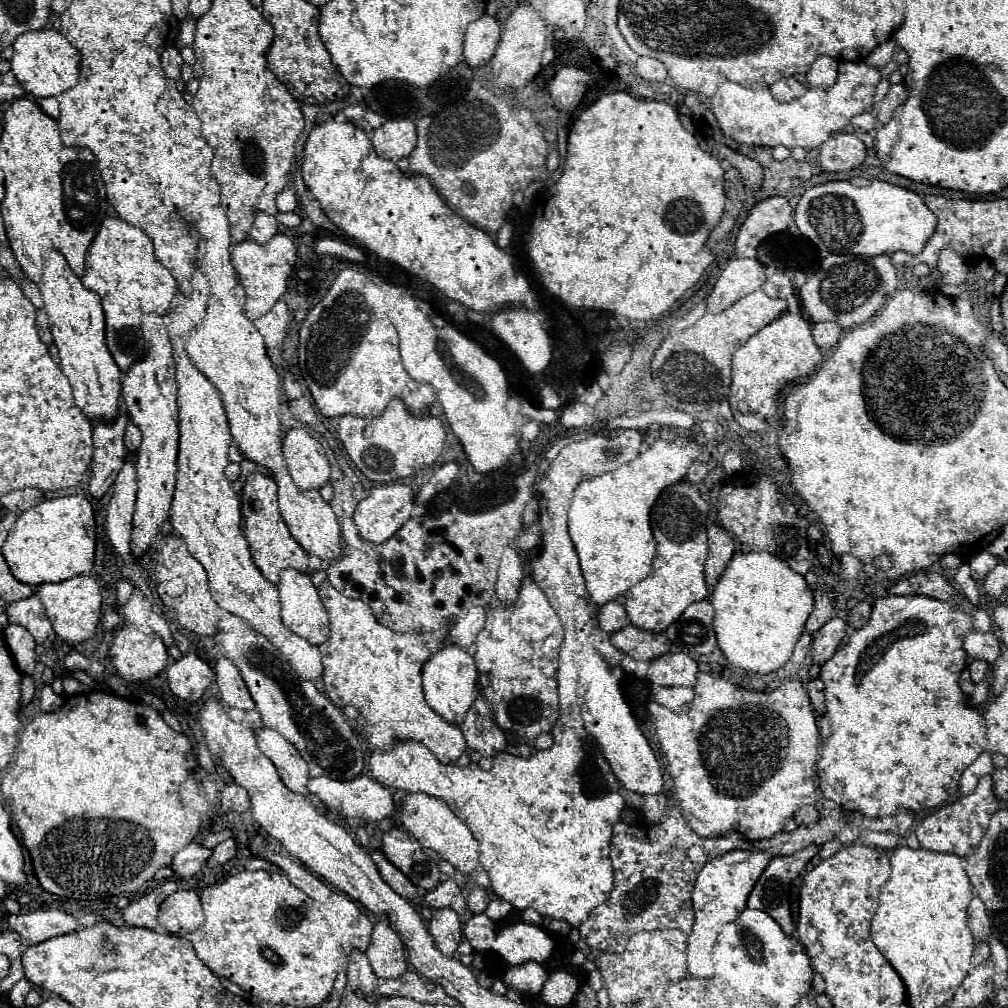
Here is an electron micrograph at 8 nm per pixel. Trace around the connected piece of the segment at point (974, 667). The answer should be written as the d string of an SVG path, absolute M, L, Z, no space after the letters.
M980 659L972 661L972 663L968 665L968 673L970 673L970 679L972 679L972 681L976 681L976 683L984 681L984 677L986 677L988 669L990 669L990 665L988 665L986 661L980 661Z

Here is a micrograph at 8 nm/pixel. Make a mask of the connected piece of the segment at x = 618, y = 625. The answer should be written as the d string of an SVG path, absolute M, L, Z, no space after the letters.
M608 601L606 605L602 605L600 615L598 615L598 625L606 633L614 633L614 631L630 625L624 605L620 605L618 601Z

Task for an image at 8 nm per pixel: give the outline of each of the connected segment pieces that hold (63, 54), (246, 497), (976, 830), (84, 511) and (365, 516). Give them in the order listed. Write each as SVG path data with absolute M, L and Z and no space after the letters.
M52 29L26 31L14 41L12 47L14 47L14 57L10 61L12 73L26 93L32 93L34 97L56 97L78 83L82 55L60 31Z
M252 475L246 481L244 493L242 493L242 517L244 517L244 535L250 543L252 559L258 565L258 569L264 573L266 579L270 579L272 583L278 583L278 573L284 567L308 571L310 555L294 541L294 537L290 535L286 523L282 521L282 517L278 513L274 479L264 477L264 475Z
M982 777L980 785L972 793L960 797L952 805L946 805L942 809L934 811L922 823L916 825L914 833L920 841L920 847L940 851L940 853L956 853L960 857L972 855L978 849L978 843L990 825L990 817L994 815L992 807L996 807L996 799L992 793L992 779Z
M84 495L42 497L42 501L24 511L6 543L2 555L12 575L26 585L42 585L46 581L64 581L72 575L91 572L96 550L95 519L92 503Z
M399 481L375 486L370 495L356 505L356 511L352 515L354 523L358 525L360 537L372 543L388 541L410 519L412 509L415 508L414 497L411 487Z

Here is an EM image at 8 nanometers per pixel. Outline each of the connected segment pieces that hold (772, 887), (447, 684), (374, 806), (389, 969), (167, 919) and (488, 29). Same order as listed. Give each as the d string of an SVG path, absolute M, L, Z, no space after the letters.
M808 845L806 849L794 853L794 855L780 855L780 857L774 857L768 867L764 869L764 873L760 875L758 883L754 885L752 893L750 893L750 899L748 899L748 907L750 909L762 909L764 913L768 913L770 917L774 917L774 921L778 921L778 925L782 927L782 931L788 935L788 937L794 937L794 923L790 921L790 913L788 913L788 889L790 889L790 883L804 871L806 863L810 857L814 857L818 853L818 845Z
M444 643L440 651L436 651L424 665L422 665L422 689L426 703L440 713L450 723L460 723L464 713L472 707L476 699L476 677L478 669L474 659L458 645Z
M366 775L350 779L350 781L340 781L340 779L332 779L332 777L314 777L308 781L308 791L318 795L328 807L334 807L347 819L360 817L367 823L372 823L386 819L394 813L394 799L392 799L390 789Z
M380 921L378 925L374 925L374 933L366 949L366 955L378 977L394 979L406 971L404 941L390 927L388 921Z
M174 891L160 905L160 925L172 935L188 935L204 921L200 899L194 891Z
M482 15L478 21L470 23L464 35L464 57L470 67L480 67L488 63L496 51L500 39L500 25L494 17Z

